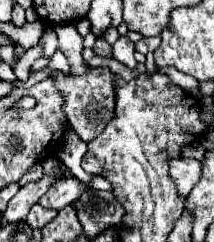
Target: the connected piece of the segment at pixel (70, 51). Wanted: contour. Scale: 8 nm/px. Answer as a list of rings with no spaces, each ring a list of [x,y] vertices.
[[[64,24],[64,26],[54,26],[56,34],[58,34],[58,48],[64,52],[64,56],[68,58],[70,64],[70,74],[72,76],[82,76],[82,74],[90,74],[90,66],[86,66],[84,58],[82,58],[82,50],[84,50],[84,38],[76,32],[74,24]]]

